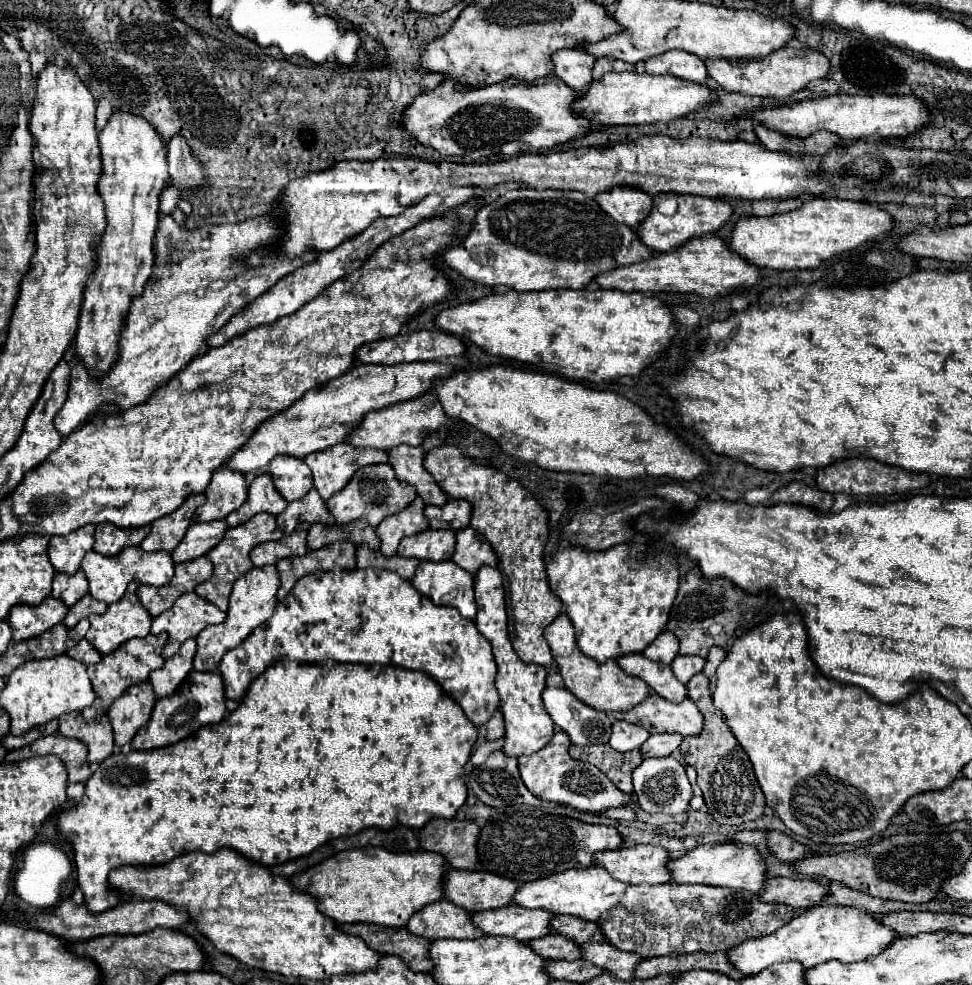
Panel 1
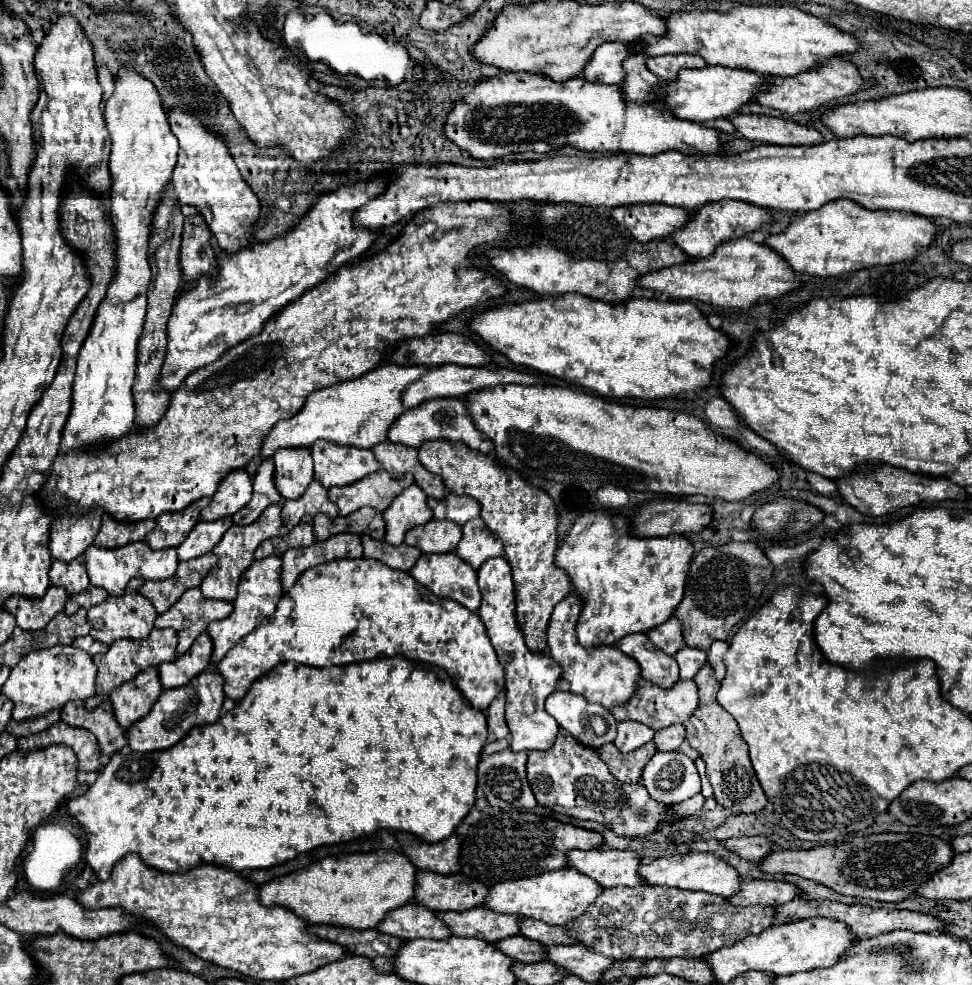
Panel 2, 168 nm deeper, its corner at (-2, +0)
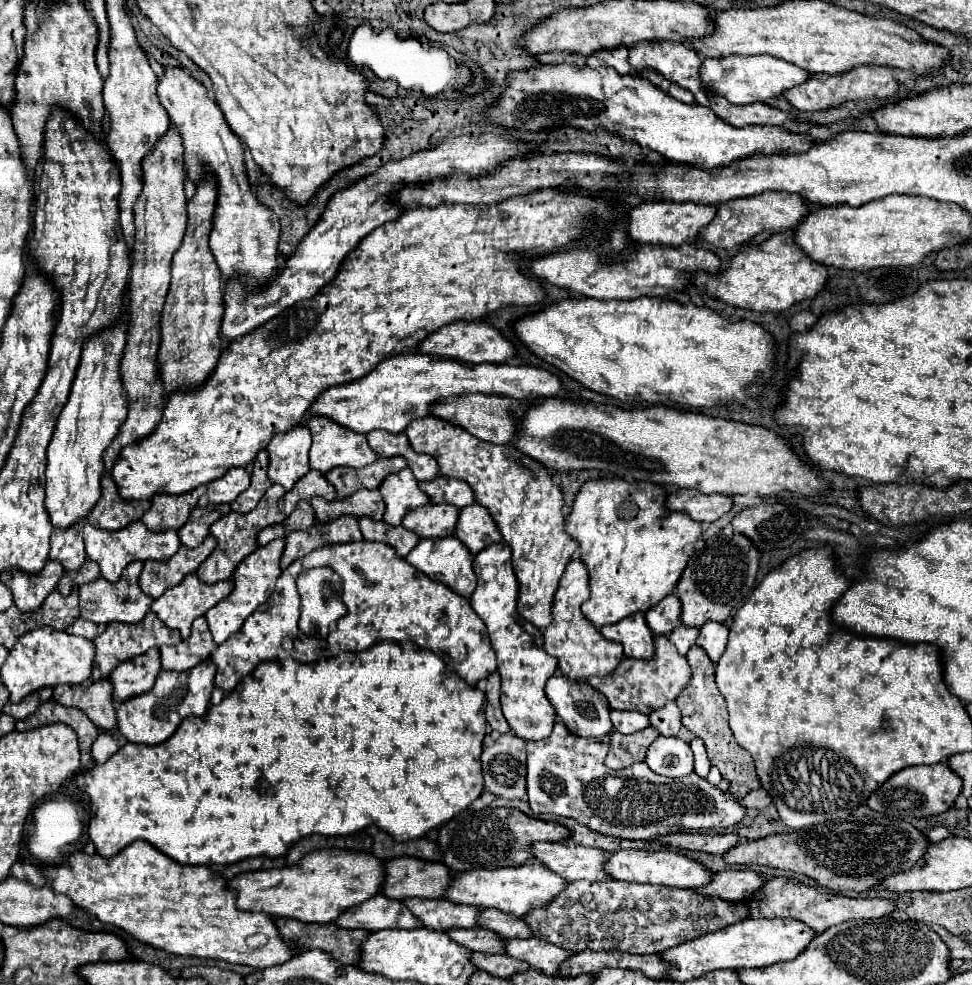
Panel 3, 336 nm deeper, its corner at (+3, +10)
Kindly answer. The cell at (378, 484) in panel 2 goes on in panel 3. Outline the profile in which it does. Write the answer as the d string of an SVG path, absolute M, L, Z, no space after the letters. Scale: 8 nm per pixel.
M401 456L395 458L379 458L375 460L377 464L369 464L363 468L347 468L347 466L339 466L333 468L325 474L325 478L335 486L337 490L337 498L347 498L351 494L355 494L357 490L375 490L379 488L379 484L383 482L383 478L387 474L399 472L407 466L407 462Z

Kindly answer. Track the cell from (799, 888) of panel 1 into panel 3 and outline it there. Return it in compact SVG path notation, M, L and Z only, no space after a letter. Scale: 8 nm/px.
M725 870L715 872L709 884L699 886L697 892L703 896L715 896L727 902L739 902L751 898L763 886L763 878L751 870Z

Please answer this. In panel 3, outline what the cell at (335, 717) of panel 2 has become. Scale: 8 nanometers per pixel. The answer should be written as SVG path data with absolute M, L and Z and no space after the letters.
M379 642L363 652L343 652L335 658L323 658L301 664L293 658L261 662L253 674L253 684L239 684L229 692L221 704L211 706L207 714L195 718L189 716L179 724L177 732L157 746L127 742L105 764L93 766L89 772L77 776L79 788L89 796L91 822L89 836L103 858L111 858L135 840L147 840L157 850L177 860L179 864L233 864L253 856L285 856L293 844L311 834L321 836L347 836L367 826L385 830L395 842L405 842L423 836L427 830L449 822L477 800L485 788L481 770L481 752L485 736L485 694L477 686L469 686L457 672L445 666L445 662L411 642Z

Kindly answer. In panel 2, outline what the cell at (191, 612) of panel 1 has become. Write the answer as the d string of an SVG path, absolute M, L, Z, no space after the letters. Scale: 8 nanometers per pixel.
M198 588L186 590L184 596L164 614L158 614L156 628L174 628L178 634L176 654L184 654L192 642L208 628L210 622L228 618L234 606L224 600L208 600Z

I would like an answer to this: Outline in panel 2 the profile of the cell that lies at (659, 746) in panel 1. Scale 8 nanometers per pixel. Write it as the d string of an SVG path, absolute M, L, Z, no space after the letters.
M676 724L676 726L668 726L660 732L656 732L654 734L654 744L656 744L658 752L674 752L684 742L684 738L686 738L684 726Z

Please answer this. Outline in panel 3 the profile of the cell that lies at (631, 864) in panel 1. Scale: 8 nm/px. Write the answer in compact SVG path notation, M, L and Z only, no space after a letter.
M535 842L529 846L533 856L551 872L563 876L563 880L591 880L599 882L609 878L603 872L603 860L609 858L607 852L599 848L579 846L573 842Z

